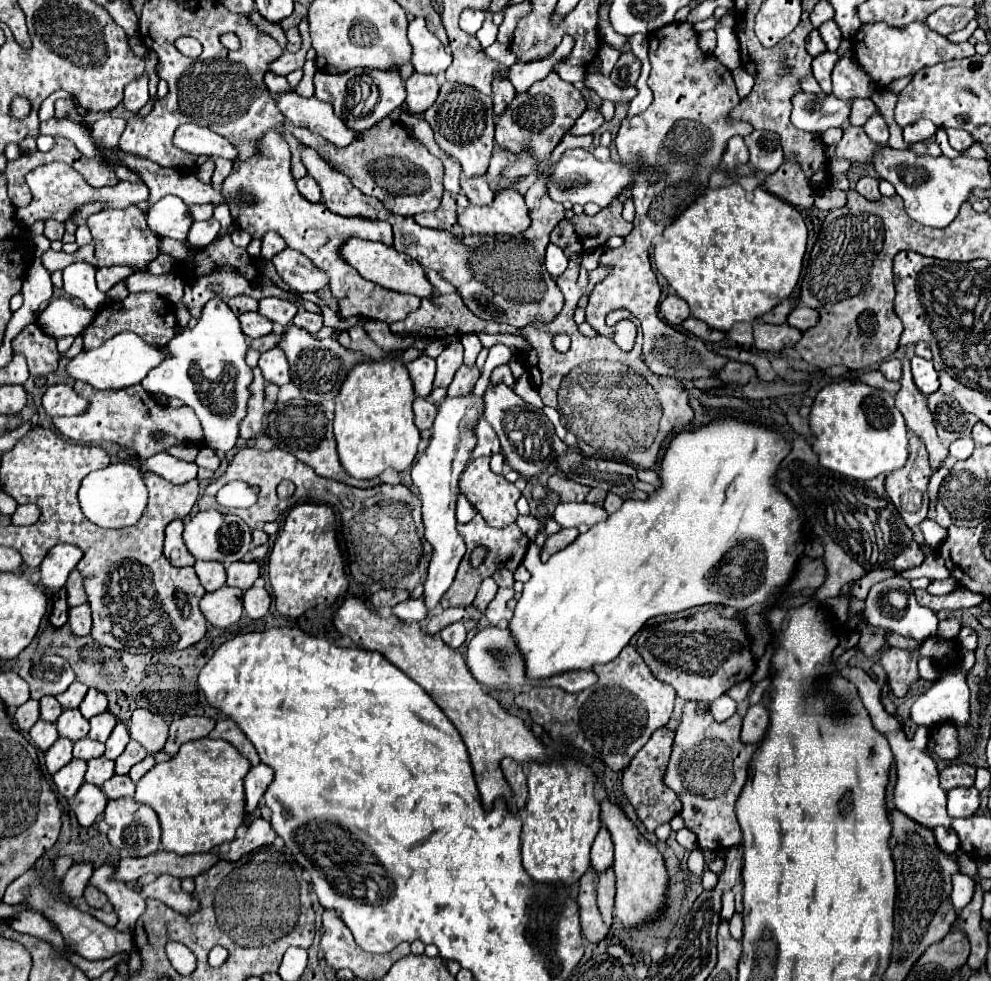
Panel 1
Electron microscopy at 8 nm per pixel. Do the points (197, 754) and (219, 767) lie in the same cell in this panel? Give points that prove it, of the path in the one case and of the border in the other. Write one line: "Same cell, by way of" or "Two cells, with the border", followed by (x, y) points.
Same cell, by way of (199, 755)

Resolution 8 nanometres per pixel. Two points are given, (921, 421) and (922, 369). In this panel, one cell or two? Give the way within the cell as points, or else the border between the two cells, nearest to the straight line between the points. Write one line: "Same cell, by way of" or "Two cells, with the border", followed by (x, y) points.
Two cells, with the border (911, 357), (911, 371), (913, 374), (914, 382), (916, 383), (918, 390), (920, 390), (920, 392), (922, 392), (922, 394), (925, 394), (927, 397)

